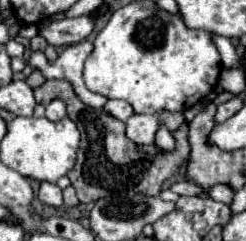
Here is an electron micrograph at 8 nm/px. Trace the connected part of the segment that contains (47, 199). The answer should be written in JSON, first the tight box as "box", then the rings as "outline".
{"box":[37,183,63,207],"outline":[[[41,183],[41,189],[39,189],[37,197],[43,205],[51,205],[51,207],[61,207],[63,205],[63,193],[55,183]]]}

